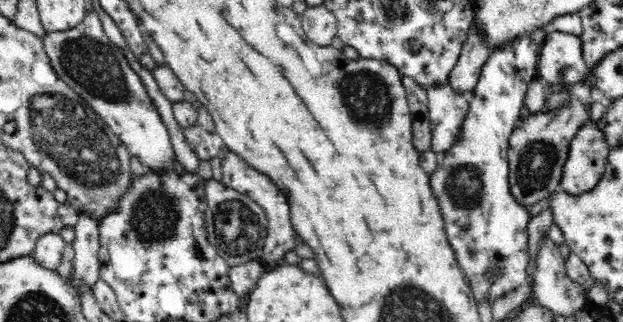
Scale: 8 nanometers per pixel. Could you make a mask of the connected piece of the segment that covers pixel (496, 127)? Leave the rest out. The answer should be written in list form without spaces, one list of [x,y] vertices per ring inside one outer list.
[[[547,29],[535,30],[529,36],[517,38],[501,50],[489,54],[481,69],[473,94],[468,96],[468,109],[460,124],[456,141],[440,155],[437,168],[429,175],[430,191],[437,200],[448,242],[455,252],[459,269],[469,283],[470,294],[475,302],[493,306],[507,292],[522,288],[529,278],[532,254],[529,251],[528,226],[531,212],[520,204],[509,185],[509,138],[520,123],[519,111],[523,108],[528,89],[527,81],[535,78],[539,62],[539,48],[546,37]]]

